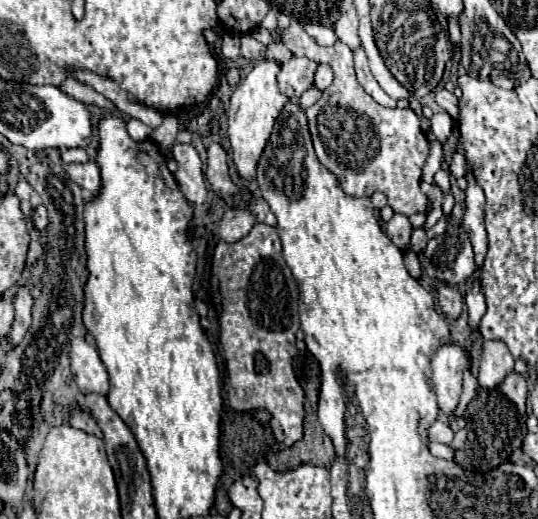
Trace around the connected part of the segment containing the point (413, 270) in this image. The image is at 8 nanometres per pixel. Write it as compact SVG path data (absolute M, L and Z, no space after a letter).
M405 252L405 268L413 278L421 276L421 264L419 264L415 252Z

